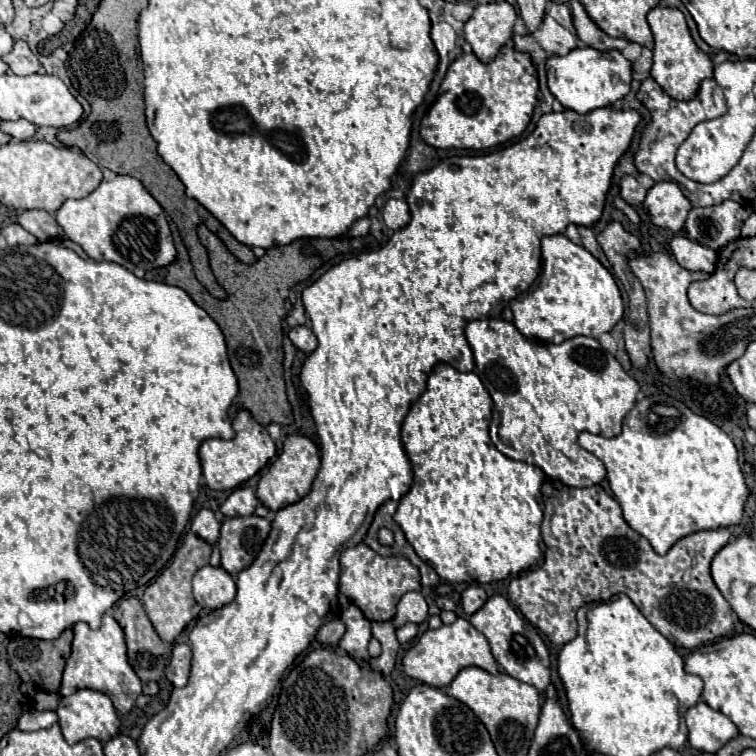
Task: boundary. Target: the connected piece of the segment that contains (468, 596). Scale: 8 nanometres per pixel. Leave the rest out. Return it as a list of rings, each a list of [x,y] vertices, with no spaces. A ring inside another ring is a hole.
[[[468,586],[462,592],[462,608],[468,616],[472,616],[476,610],[480,610],[486,600],[488,600],[488,596],[480,586]]]

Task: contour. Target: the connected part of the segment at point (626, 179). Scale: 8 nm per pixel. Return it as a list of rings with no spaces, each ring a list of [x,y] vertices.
[[[622,176],[620,180],[620,196],[630,200],[630,206],[640,206],[646,198],[646,188],[634,176]]]

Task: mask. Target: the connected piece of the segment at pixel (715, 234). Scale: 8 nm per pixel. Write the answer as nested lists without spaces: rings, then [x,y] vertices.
[[[724,200],[716,206],[694,206],[686,218],[684,230],[690,240],[708,248],[722,248],[740,236],[742,222],[754,210],[734,200]]]

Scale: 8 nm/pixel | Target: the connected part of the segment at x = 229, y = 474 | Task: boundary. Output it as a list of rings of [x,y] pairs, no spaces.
[[[240,410],[232,422],[236,436],[232,440],[210,438],[200,446],[200,462],[202,474],[206,478],[208,488],[212,490],[232,490],[252,478],[260,468],[265,467],[276,456],[276,446],[268,436],[266,428],[260,426],[248,410]]]

